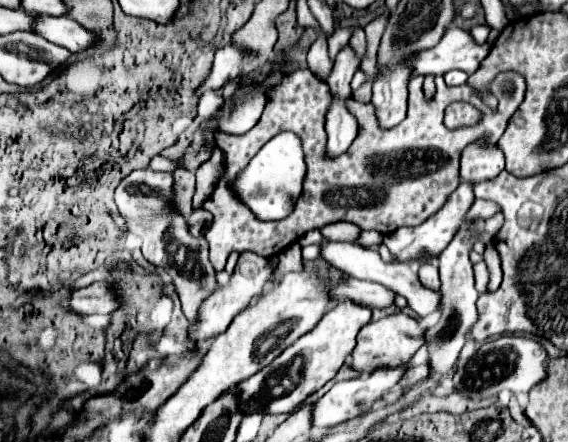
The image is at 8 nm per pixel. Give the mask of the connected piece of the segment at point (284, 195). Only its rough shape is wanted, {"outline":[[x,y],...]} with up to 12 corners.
{"outline":[[272,137],[228,181],[260,221],[294,211],[306,177],[302,141]]}

